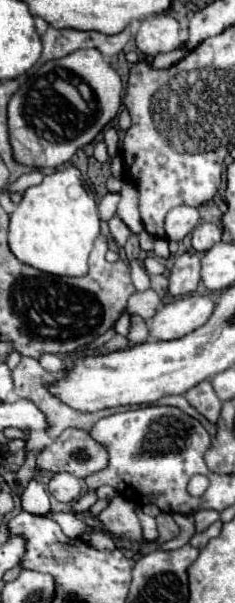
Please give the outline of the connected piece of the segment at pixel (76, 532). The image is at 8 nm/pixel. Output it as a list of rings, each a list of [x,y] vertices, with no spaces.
[[[49,512],[46,517],[56,520],[68,538],[80,538],[84,532],[90,532],[90,528],[82,522],[82,518],[72,512],[68,512],[68,514]]]

